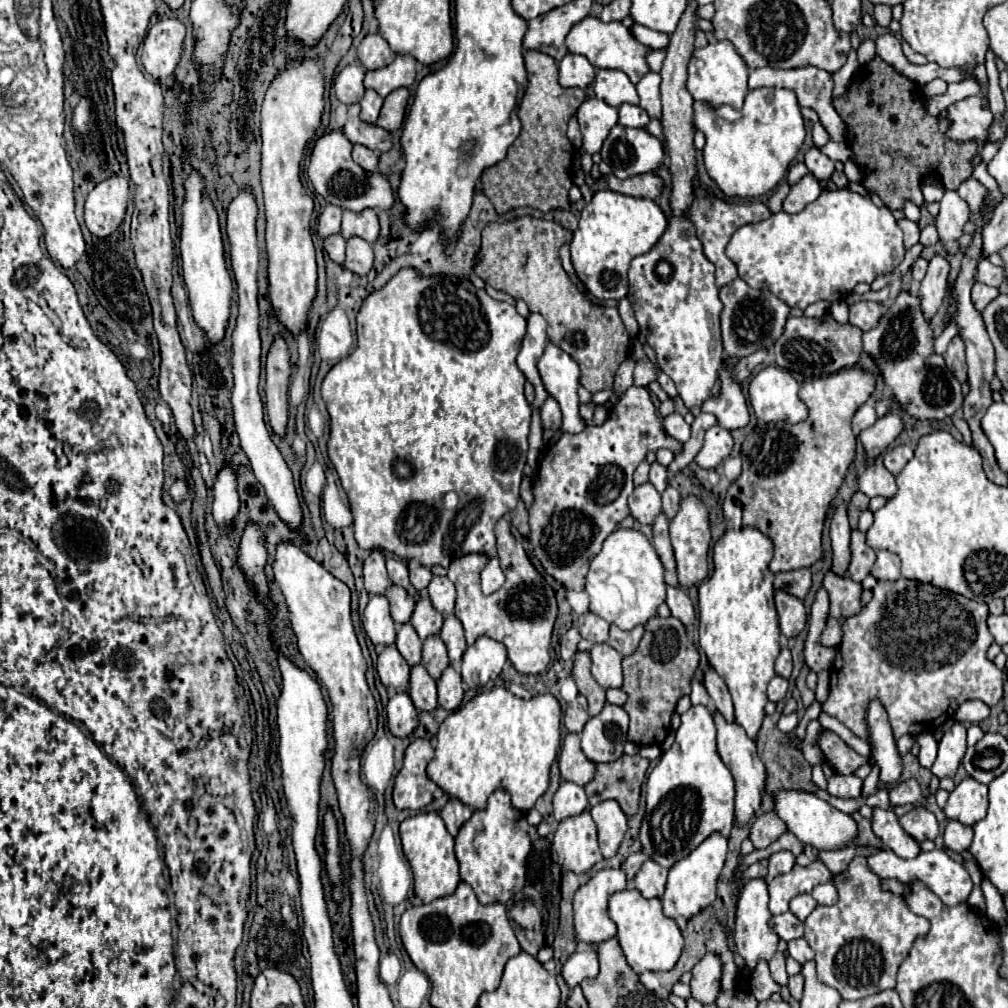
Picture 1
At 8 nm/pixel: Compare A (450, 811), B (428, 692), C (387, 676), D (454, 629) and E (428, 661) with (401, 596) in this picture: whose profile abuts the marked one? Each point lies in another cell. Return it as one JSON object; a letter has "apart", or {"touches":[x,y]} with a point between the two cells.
{"A":"apart","B":"apart","C":"apart","D":"apart","E":"apart"}

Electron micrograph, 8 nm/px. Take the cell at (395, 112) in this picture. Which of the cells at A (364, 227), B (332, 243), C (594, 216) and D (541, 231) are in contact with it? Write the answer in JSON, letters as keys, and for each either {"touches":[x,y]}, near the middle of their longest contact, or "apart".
{"A":"apart","B":"apart","C":"apart","D":"apart"}

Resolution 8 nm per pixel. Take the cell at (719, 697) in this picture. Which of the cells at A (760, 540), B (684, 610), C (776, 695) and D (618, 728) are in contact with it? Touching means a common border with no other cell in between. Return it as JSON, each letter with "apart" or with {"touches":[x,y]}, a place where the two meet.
{"A":{"touches":[728,691]},"B":"apart","C":"apart","D":"apart"}

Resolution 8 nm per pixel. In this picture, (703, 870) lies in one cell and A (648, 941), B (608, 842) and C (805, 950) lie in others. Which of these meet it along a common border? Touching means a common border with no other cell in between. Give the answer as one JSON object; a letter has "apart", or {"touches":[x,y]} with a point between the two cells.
{"A":{"touches":[666,914]},"B":"apart","C":"apart"}

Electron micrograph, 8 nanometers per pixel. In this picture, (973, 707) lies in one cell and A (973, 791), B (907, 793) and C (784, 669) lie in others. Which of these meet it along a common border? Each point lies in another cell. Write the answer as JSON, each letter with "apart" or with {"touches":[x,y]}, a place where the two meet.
{"A":"apart","B":"apart","C":"apart"}

